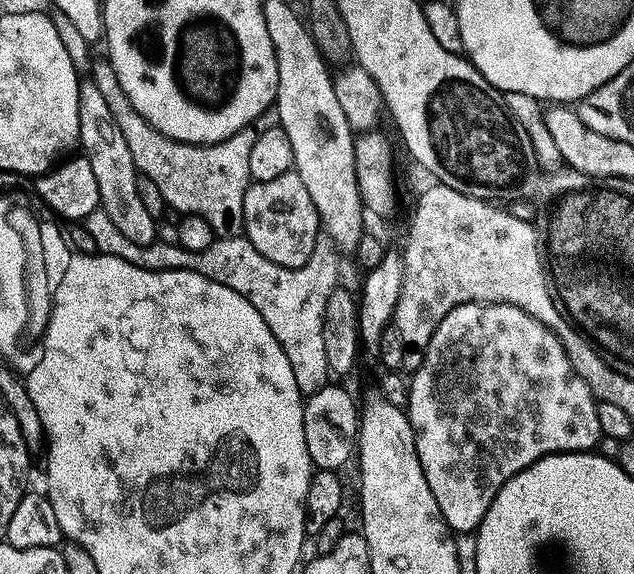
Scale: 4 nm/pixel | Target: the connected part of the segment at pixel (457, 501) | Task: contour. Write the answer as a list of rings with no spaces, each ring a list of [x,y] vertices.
[[[470,303],[464,307],[453,309],[453,313],[449,313],[449,317],[445,317],[445,321],[441,321],[433,341],[423,352],[423,366],[418,368],[414,375],[410,380],[409,414],[415,430],[417,453],[425,477],[429,481],[429,489],[433,489],[433,497],[437,497],[437,505],[441,509],[443,519],[456,536],[475,535],[479,526],[485,521],[493,501],[501,493],[501,489],[510,479],[517,477],[525,469],[529,469],[543,459],[548,459],[550,455],[594,452],[598,448],[595,446],[603,439],[601,421],[597,421],[599,403],[595,394],[589,389],[589,385],[585,385],[585,381],[573,369],[559,338],[548,327],[541,325],[541,321],[529,317],[529,313],[508,303]]]

